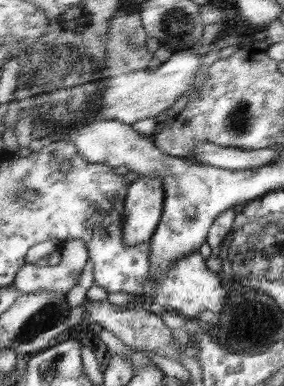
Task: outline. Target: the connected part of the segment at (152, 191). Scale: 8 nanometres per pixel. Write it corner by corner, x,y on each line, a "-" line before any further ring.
139,177
128,185
126,201
127,225
124,244
128,248
140,246
155,236
164,213
163,179

